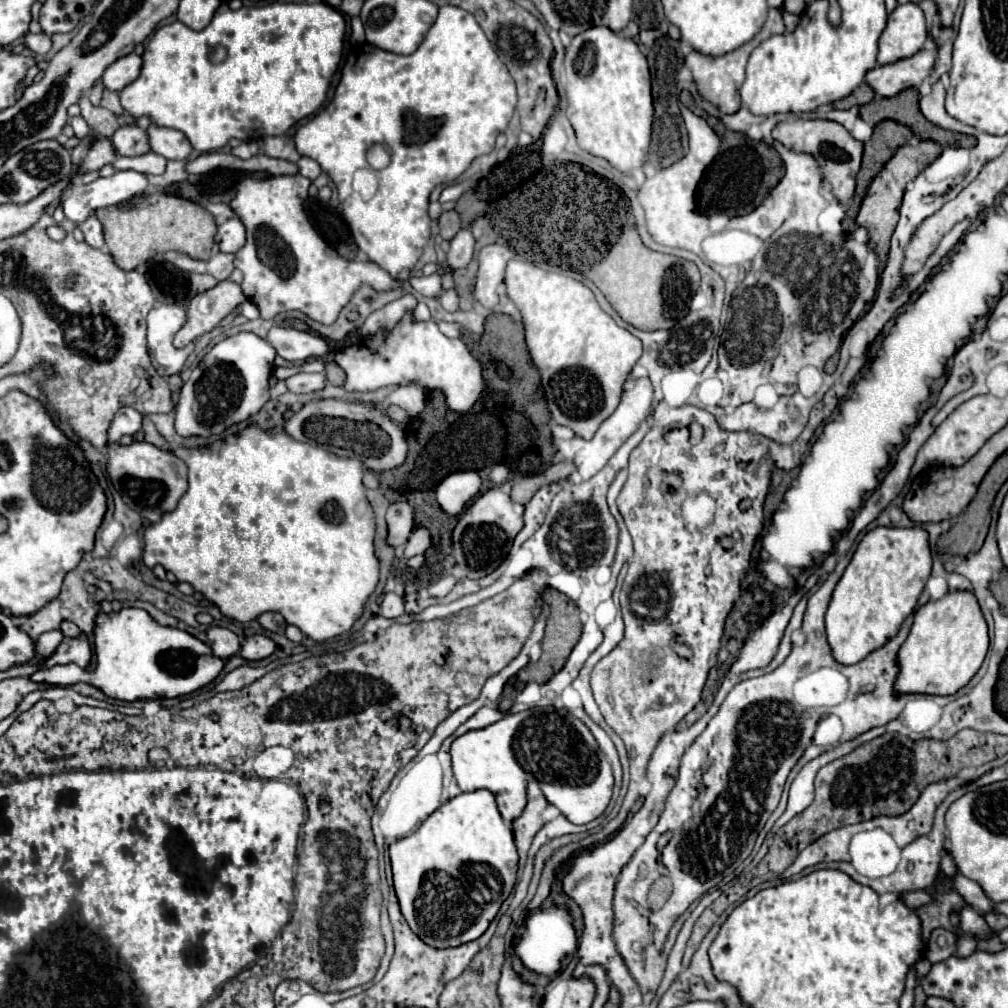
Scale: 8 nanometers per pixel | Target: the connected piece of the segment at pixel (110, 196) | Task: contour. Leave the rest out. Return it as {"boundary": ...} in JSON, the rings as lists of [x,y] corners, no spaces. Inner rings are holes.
{"boundary":[[[121,170],[107,178],[97,178],[91,184],[75,184],[63,198],[65,216],[73,222],[83,222],[93,210],[121,204],[133,196],[145,194],[149,188],[147,176],[135,170]]]}

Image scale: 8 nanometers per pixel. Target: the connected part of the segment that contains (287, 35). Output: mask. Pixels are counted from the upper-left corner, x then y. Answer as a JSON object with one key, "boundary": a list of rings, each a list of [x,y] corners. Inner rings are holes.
{"boundary":[[[225,2],[217,8],[211,24],[201,30],[195,32],[191,28],[187,28],[181,22],[173,22],[173,24],[165,24],[161,26],[153,38],[149,40],[149,44],[145,46],[143,52],[143,70],[139,74],[137,80],[133,80],[131,84],[127,84],[121,90],[121,106],[125,108],[125,112],[131,112],[135,118],[139,116],[147,116],[151,120],[155,120],[155,124],[165,126],[165,128],[173,128],[179,130],[187,136],[187,140],[191,142],[193,150],[197,152],[211,152],[211,150],[219,150],[223,148],[231,138],[239,138],[239,140],[253,140],[253,138],[261,138],[261,136],[277,136],[287,132],[295,122],[299,122],[301,118],[311,116],[313,112],[317,112],[321,108],[321,104],[325,102],[327,96],[327,88],[331,82],[333,72],[339,66],[339,58],[341,58],[341,42],[345,38],[345,18],[341,12],[337,12],[335,8],[327,6],[325,2],[317,2],[317,4],[295,4],[295,2],[273,2],[267,6],[253,6],[253,8],[239,8],[239,10],[231,10]],[[217,48],[225,48],[225,58],[221,62],[213,62],[211,58],[211,50]]]}

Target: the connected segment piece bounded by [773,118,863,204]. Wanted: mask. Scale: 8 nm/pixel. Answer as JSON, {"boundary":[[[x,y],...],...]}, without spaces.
{"boundary":[[[793,120],[793,122],[781,122],[773,128],[773,138],[781,142],[785,148],[793,152],[805,152],[811,154],[821,170],[821,176],[825,182],[831,184],[833,196],[841,204],[849,204],[855,192],[855,176],[861,166],[861,154],[863,144],[857,142],[841,124],[829,122],[829,120]]]}

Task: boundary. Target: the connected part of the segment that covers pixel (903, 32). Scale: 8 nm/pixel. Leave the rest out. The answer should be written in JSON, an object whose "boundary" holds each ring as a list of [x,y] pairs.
{"boundary":[[[899,4],[887,18],[887,26],[879,38],[877,64],[893,64],[909,58],[923,48],[927,40],[925,16],[917,4]]]}

